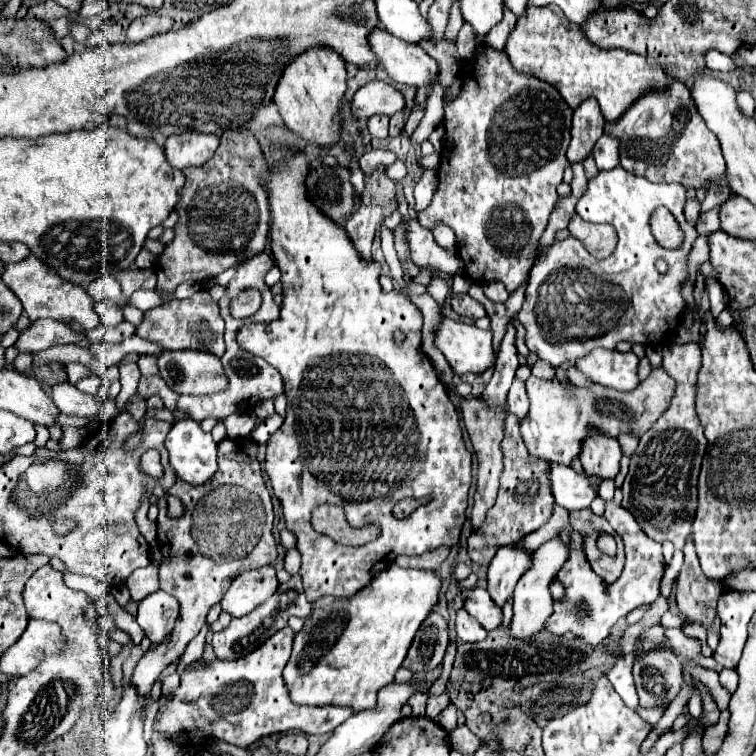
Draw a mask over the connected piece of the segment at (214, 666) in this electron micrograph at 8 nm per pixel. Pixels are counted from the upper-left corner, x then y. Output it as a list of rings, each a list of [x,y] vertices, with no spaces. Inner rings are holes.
[[[287,626],[283,630],[279,630],[277,634],[273,634],[263,646],[259,646],[257,650],[249,652],[243,658],[237,660],[211,660],[205,662],[205,668],[193,668],[193,670],[185,670],[181,674],[181,684],[177,690],[173,690],[169,694],[169,702],[163,710],[157,712],[155,716],[155,730],[169,740],[177,740],[181,744],[185,744],[185,748],[197,752],[195,742],[193,742],[193,730],[195,730],[195,738],[199,740],[223,740],[223,742],[231,742],[239,748],[249,748],[253,746],[257,740],[271,736],[271,734],[287,734],[291,730],[299,730],[305,734],[331,734],[341,722],[345,722],[349,716],[353,716],[353,708],[343,708],[343,706],[297,706],[291,698],[289,698],[289,690],[287,684],[283,680],[283,668],[291,656],[291,646],[293,646],[293,630]],[[217,720],[225,720],[229,724],[235,724],[239,728],[247,730],[247,736],[211,736],[211,724]]]

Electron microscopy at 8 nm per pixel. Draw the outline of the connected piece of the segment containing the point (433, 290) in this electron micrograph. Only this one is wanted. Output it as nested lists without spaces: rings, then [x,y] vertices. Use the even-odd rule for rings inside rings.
[[[433,278],[431,284],[427,286],[427,292],[429,292],[435,300],[439,300],[439,302],[443,302],[443,300],[449,296],[449,288],[447,288],[447,284],[445,284],[441,278]]]

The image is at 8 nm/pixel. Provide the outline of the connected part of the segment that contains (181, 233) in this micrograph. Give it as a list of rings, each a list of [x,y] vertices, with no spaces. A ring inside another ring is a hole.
[[[223,132],[217,152],[199,168],[185,168],[185,188],[177,204],[179,220],[173,242],[165,246],[157,266],[157,292],[173,298],[175,288],[185,282],[215,278],[227,268],[259,254],[267,246],[269,200],[261,184],[267,162],[251,132]]]

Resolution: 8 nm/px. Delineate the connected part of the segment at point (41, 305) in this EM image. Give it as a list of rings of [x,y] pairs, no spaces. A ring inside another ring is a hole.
[[[33,254],[17,264],[5,264],[5,274],[3,274],[3,282],[15,292],[15,296],[21,300],[27,316],[31,322],[39,320],[39,318],[53,318],[53,320],[73,320],[81,326],[85,326],[85,330],[93,330],[99,326],[97,314],[93,310],[93,298],[87,294],[87,290],[79,284],[67,282],[63,278],[59,278],[55,272],[51,272],[41,260],[37,260]]]

